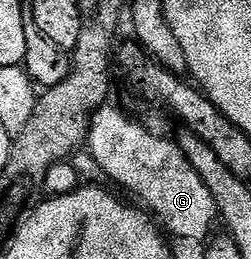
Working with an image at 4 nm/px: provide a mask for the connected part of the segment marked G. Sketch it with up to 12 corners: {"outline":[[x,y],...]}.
{"outline":[[112,105],[87,150],[170,236],[203,240],[215,199],[172,138]]}

